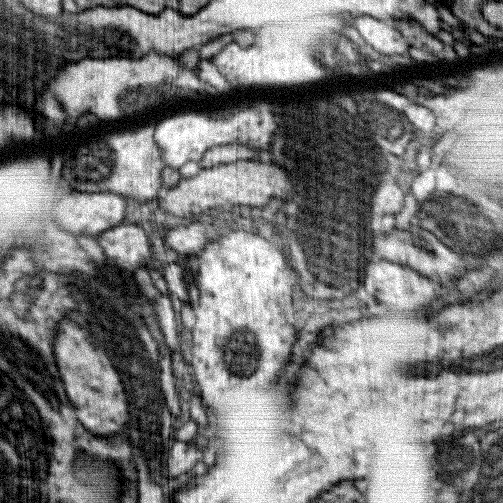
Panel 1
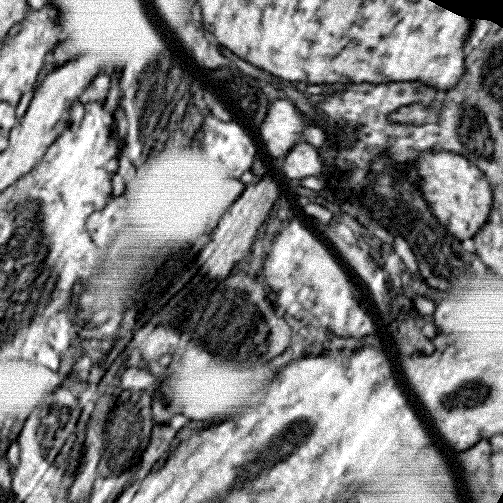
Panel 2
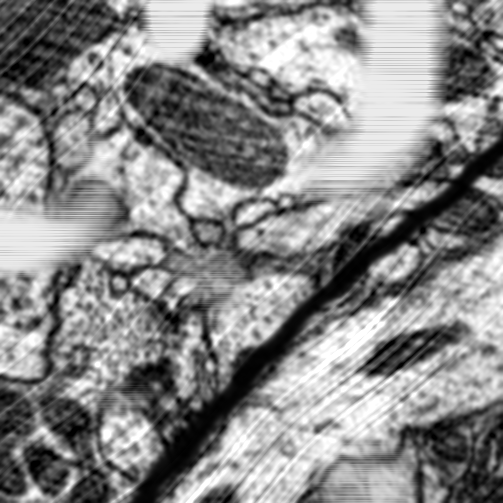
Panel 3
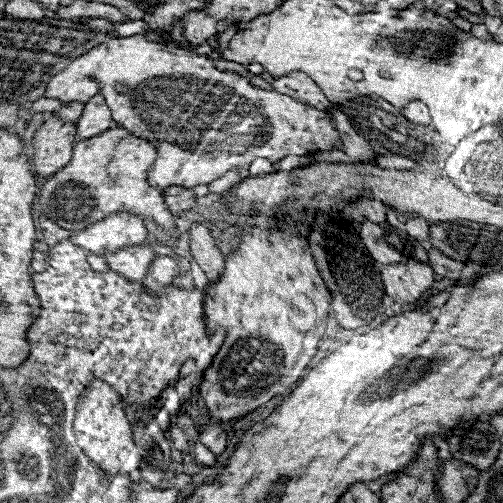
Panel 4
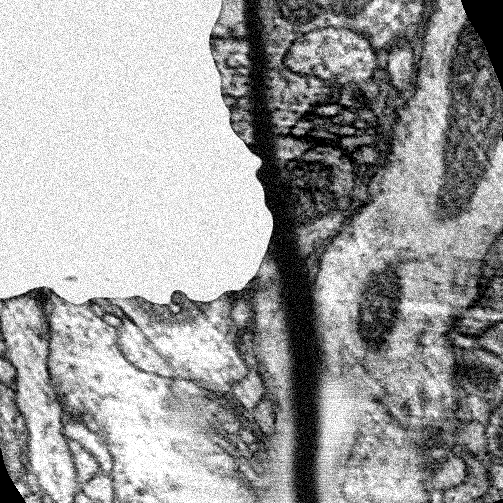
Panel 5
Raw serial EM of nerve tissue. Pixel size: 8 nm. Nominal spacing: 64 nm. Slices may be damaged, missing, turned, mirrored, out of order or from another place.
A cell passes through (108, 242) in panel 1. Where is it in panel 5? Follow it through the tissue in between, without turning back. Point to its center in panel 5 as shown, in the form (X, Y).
(244, 123)

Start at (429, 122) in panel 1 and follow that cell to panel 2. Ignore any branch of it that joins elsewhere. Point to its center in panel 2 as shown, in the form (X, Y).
(58, 332)

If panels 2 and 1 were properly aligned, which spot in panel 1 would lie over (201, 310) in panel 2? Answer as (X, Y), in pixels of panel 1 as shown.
(334, 204)

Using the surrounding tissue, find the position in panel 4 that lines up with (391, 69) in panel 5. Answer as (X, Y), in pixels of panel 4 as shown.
(141, 494)

